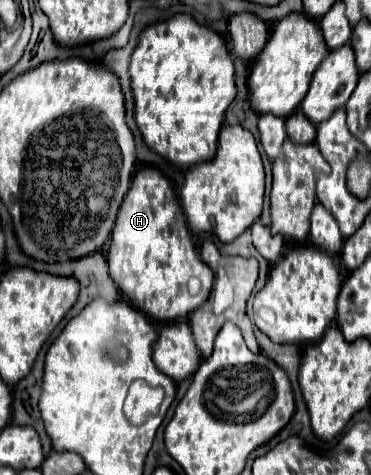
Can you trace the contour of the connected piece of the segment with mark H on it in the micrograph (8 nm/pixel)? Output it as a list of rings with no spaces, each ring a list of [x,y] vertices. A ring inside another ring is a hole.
[[[145,167],[133,177],[133,185],[117,213],[107,263],[113,281],[131,305],[159,321],[187,317],[207,301],[213,285],[213,271],[195,251],[171,183],[153,167]]]

